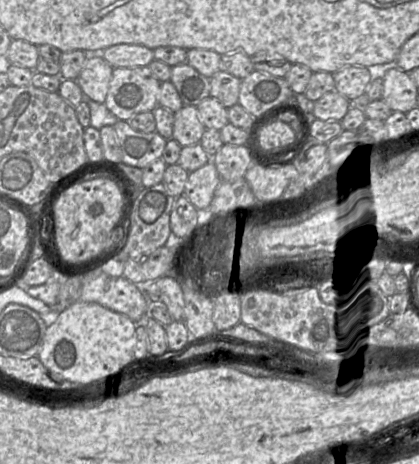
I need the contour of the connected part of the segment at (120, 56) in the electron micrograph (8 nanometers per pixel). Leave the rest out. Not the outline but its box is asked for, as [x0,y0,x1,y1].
[102,44,154,68]

